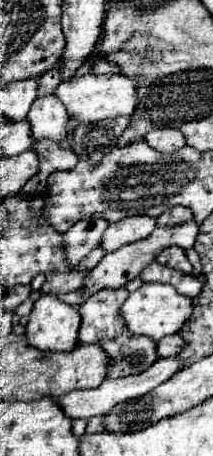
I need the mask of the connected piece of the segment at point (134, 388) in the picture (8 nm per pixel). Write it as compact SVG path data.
M159 358L149 370L145 370L143 374L135 374L135 376L127 376L127 378L117 378L117 380L105 380L101 386L91 388L91 390L73 390L71 394L65 394L59 398L59 404L63 408L63 412L69 418L93 418L93 416L105 416L109 414L117 404L131 400L131 398L139 398L145 396L147 392L151 392L153 388L157 388L161 382L165 382L167 378L171 378L177 370L181 368L181 362L177 362L177 358Z

